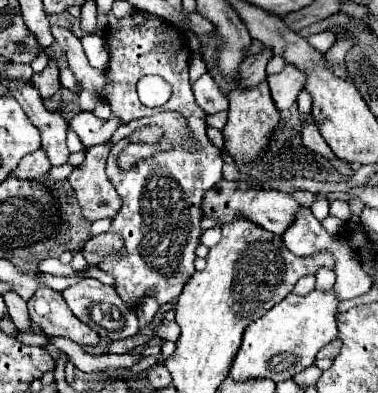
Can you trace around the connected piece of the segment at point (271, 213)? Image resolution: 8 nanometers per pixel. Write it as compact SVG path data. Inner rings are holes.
M221 180L205 194L203 214L209 218L215 218L217 226L225 226L225 224L235 222L237 218L245 218L245 220L251 220L253 224L265 228L267 232L281 236L293 222L297 206L299 206L299 202L295 202L295 198L291 198L291 194L275 192L275 190L239 190L237 182Z

